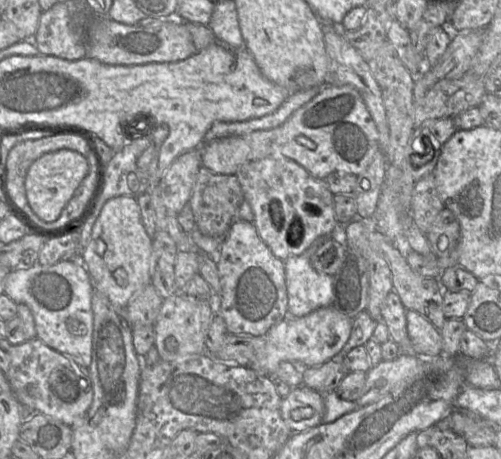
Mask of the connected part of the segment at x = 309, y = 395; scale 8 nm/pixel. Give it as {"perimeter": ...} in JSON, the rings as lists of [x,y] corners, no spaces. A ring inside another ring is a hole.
{"perimeter":[[[304,385],[293,387],[281,400],[280,414],[292,433],[318,426],[324,413],[323,395]]]}

